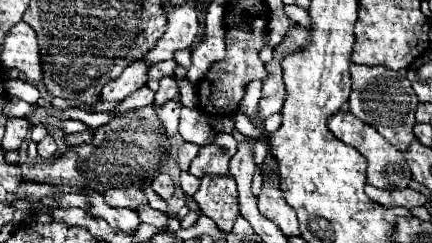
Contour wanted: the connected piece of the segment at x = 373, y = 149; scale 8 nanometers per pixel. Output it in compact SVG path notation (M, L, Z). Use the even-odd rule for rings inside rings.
M338 112L328 120L328 128L330 132L342 140L344 144L356 148L366 160L368 160L368 184L380 190L404 190L408 188L410 182L410 166L406 164L402 152L398 148L394 148L388 140L382 138L382 134L378 134L372 126L364 124L362 120L358 120L354 114L350 112Z

